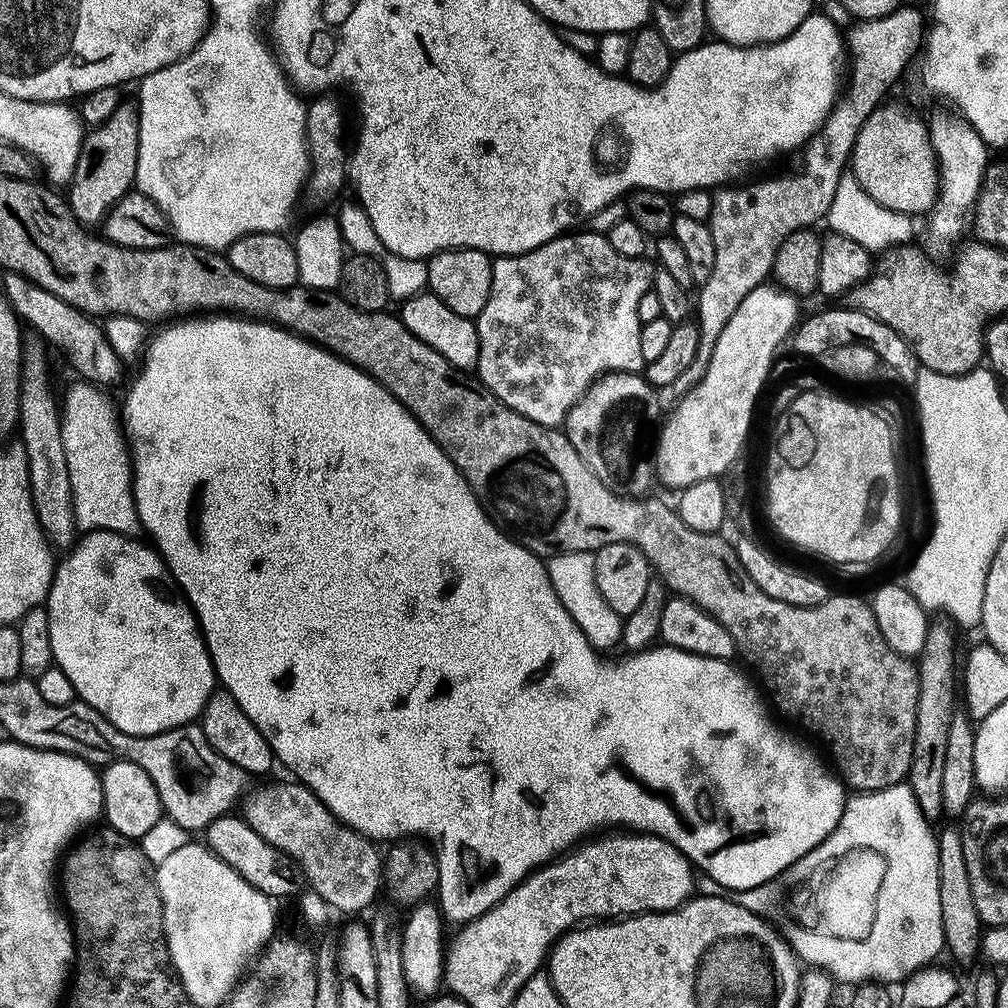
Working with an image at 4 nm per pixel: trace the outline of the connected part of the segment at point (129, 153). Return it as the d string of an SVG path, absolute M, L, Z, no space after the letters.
M128 102L120 103L105 121L95 125L83 137L72 180L66 188L68 205L79 224L99 225L114 206L114 202L133 191L138 170L139 141L140 110L135 103Z

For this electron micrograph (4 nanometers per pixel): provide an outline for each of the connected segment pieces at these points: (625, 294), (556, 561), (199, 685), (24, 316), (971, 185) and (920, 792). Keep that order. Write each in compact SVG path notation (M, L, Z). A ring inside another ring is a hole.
M591 230L573 231L571 234L555 236L550 242L538 246L529 252L517 256L498 256L492 261L492 277L490 278L490 298L486 298L486 306L475 316L478 330L478 362L475 375L499 398L510 410L530 418L547 428L563 425L568 412L582 398L582 394L592 385L597 376L607 372L640 372L645 367L638 334L640 319L638 318L638 302L642 302L642 294L653 291L652 268L644 258L626 258L610 246L607 235Z
M562 552L553 555L547 561L550 582L570 618L578 622L578 626L586 634L586 638L598 650L617 647L622 638L624 622L622 617L610 610L606 598L598 591L598 582L594 582L594 555L591 552Z
M86 532L73 543L71 548L63 553L63 556L64 561L61 564L59 561L55 565L52 585L46 601L48 621L50 622L50 650L55 667L60 668L62 674L66 674L66 678L70 678L70 682L74 682L77 697L87 697L92 702L100 702L96 700L104 699L112 700L112 704L100 702L95 707L98 714L102 714L107 720L111 720L114 726L118 726L118 730L122 730L126 734L149 736L177 728L183 724L193 723L203 713L206 702L211 698L218 681L212 659L208 653L208 647L204 645L204 635L199 630L192 607L189 606L188 599L184 597L180 587L176 585L176 580L170 574L170 570L159 552L151 543L140 538L123 536L117 532Z
M4 272L4 288L2 294L8 299L8 304L16 312L21 321L32 328L37 328L52 344L58 344L63 350L72 368L77 372L77 377L97 385L116 384L123 374L125 365L119 354L107 341L107 334L103 327L89 313L79 312L74 305L67 304L62 298L50 294L50 290L42 290L34 282L30 282L17 272Z
M950 112L941 118L927 121L928 134L931 138L932 152L936 156L939 186L935 205L928 213L928 240L931 248L929 253L934 255L948 249L956 243L971 227L974 220L977 196L981 190L985 170L990 163L988 145L978 134L967 119Z
M933 619L928 625L924 650L918 657L920 693L914 732L914 754L910 762L907 785L918 806L929 821L942 816L942 769L946 759L946 737L950 734L952 715L958 710L958 656L956 660L956 632L953 621Z

